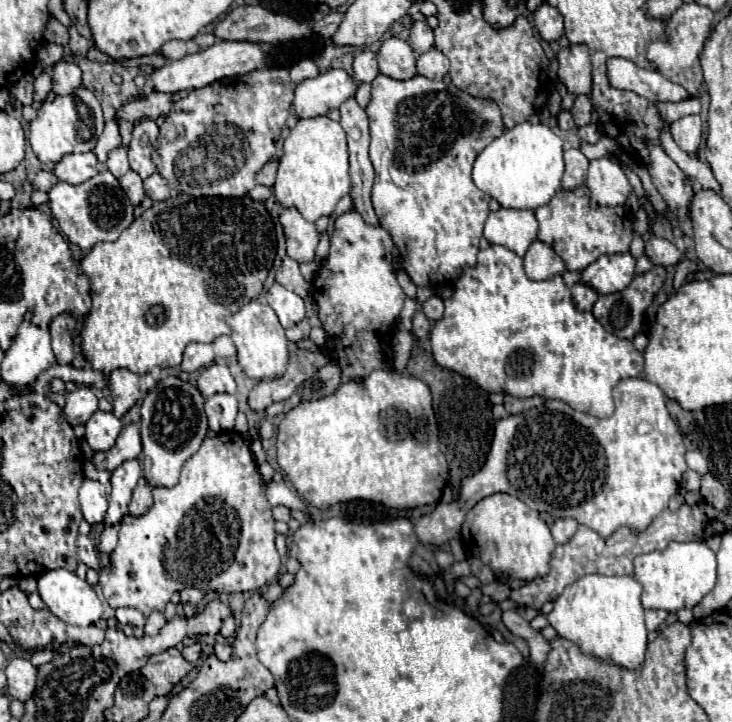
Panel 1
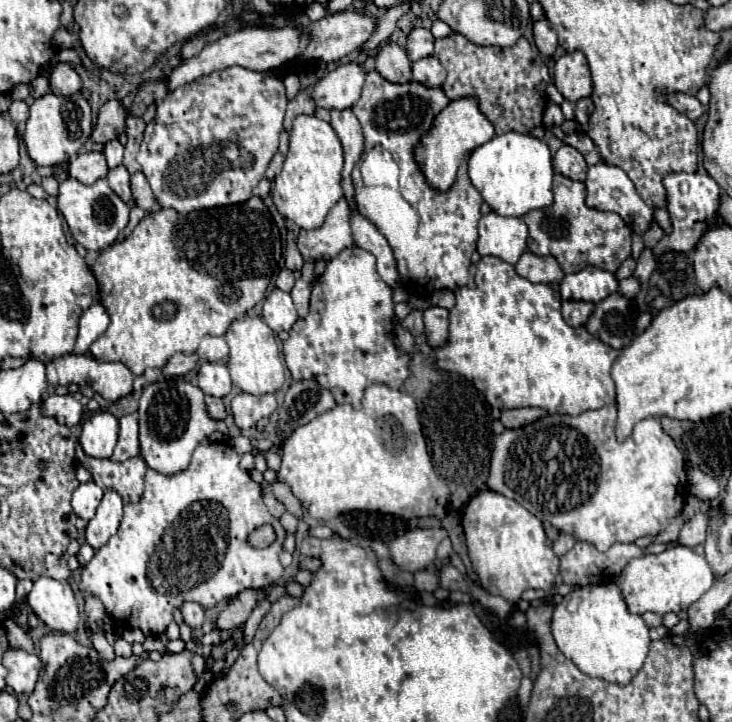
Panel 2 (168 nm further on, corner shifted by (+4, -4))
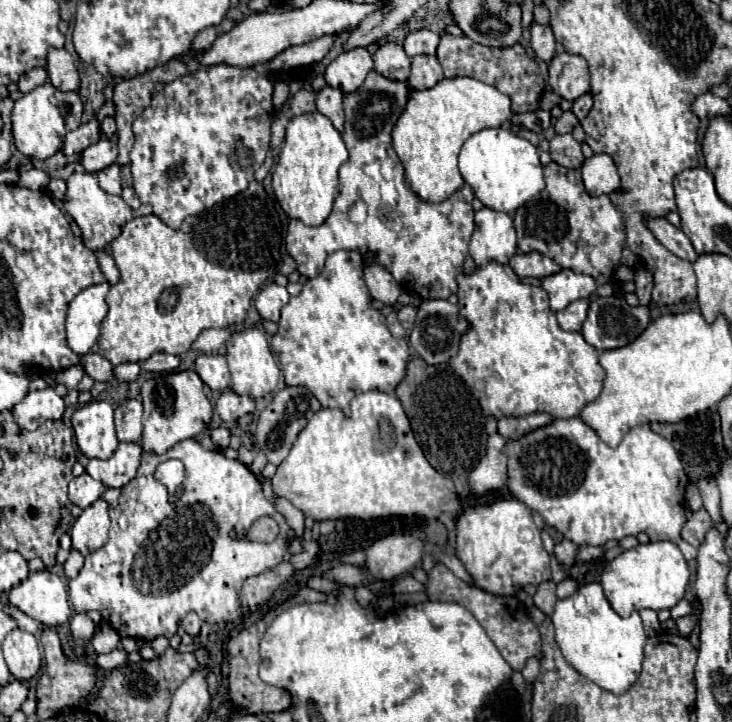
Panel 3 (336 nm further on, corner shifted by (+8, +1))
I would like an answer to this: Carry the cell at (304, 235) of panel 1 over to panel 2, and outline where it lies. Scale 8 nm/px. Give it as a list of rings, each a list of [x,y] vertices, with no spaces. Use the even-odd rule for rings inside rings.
[[[288,232],[288,246],[286,246],[286,268],[288,270],[302,270],[304,266],[304,260],[302,260],[302,254],[298,252],[296,248],[296,234],[294,232]]]

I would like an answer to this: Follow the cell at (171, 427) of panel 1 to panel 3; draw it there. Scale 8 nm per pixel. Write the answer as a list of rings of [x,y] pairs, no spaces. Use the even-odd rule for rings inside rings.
[[[174,371],[154,375],[142,385],[142,403],[144,403],[144,419],[142,419],[142,449],[148,453],[162,455],[172,449],[176,443],[196,437],[202,433],[212,421],[212,405],[202,391],[202,379],[196,371]]]

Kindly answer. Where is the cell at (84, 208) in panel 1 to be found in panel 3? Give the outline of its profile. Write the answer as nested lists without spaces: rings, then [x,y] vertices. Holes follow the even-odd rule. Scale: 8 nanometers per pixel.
[[[74,173],[66,181],[66,185],[68,185],[68,189],[64,195],[64,211],[78,223],[84,245],[92,251],[106,249],[120,235],[122,227],[134,217],[132,209],[122,201],[122,197],[106,193],[98,185],[98,179],[94,173]]]

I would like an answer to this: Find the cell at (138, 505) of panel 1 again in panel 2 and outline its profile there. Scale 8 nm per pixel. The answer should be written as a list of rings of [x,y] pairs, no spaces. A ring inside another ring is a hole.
[[[76,448],[76,462],[90,470],[92,480],[100,488],[112,488],[116,490],[122,500],[138,502],[144,490],[144,474],[148,470],[144,458],[128,458],[128,462],[112,462],[112,460],[96,460],[82,452],[82,448]]]

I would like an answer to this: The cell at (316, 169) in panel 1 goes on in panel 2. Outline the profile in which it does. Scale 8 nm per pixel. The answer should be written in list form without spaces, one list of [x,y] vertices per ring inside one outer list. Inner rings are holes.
[[[298,116],[290,132],[290,148],[282,172],[274,178],[272,198],[278,212],[292,220],[298,228],[314,230],[324,224],[330,208],[344,196],[342,192],[342,146],[334,128],[316,116]]]

